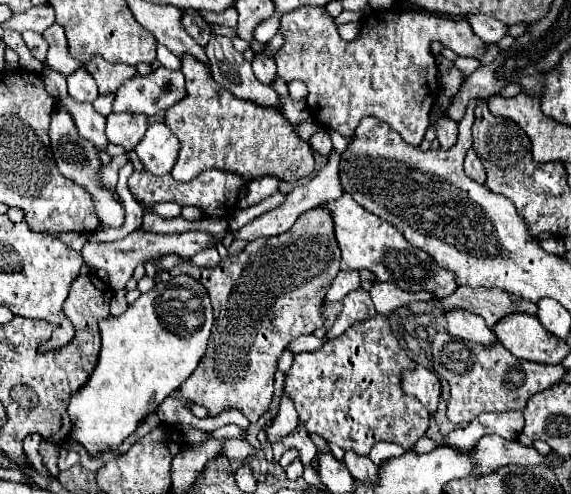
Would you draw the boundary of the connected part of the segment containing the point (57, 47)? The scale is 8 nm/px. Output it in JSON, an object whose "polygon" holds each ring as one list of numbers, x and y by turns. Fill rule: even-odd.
{"polygon":[[53,24,47,28,47,32,43,32,43,38,49,44,49,52,47,52,49,68,63,74,63,76,69,76,79,64,75,64,67,52,67,38,63,34,63,28]]}

